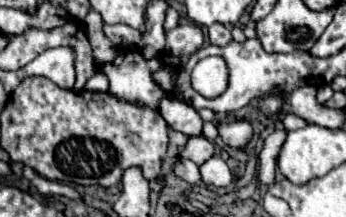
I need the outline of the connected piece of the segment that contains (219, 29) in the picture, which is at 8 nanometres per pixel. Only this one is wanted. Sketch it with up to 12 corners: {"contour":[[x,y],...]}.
{"contour":[[214,23],[208,29],[212,45],[224,47],[232,41],[230,27]]}

